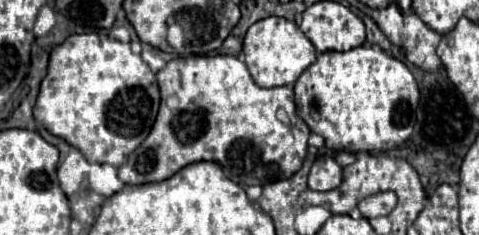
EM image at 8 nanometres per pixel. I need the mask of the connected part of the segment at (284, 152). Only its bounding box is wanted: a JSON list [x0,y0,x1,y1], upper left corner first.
[119,54,311,184]

